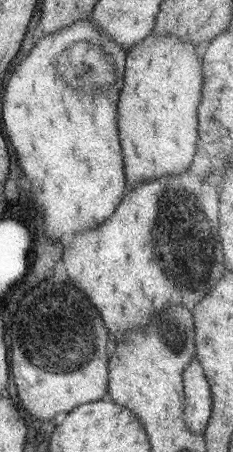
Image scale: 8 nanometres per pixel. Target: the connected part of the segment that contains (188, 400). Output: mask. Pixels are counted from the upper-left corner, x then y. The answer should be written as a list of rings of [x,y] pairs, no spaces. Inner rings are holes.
[[[195,356],[192,362],[193,364],[183,371],[184,418],[189,430],[202,436],[211,418],[212,392],[203,374],[203,368],[199,366]]]

